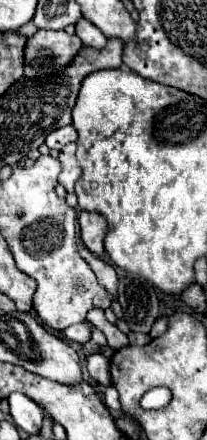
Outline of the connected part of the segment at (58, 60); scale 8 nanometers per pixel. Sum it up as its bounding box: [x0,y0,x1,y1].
[24,31,82,77]

